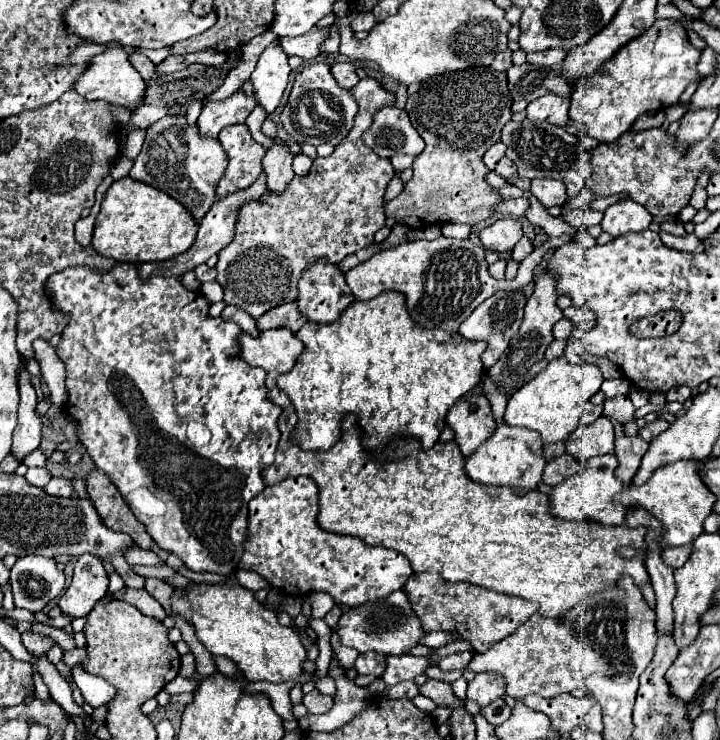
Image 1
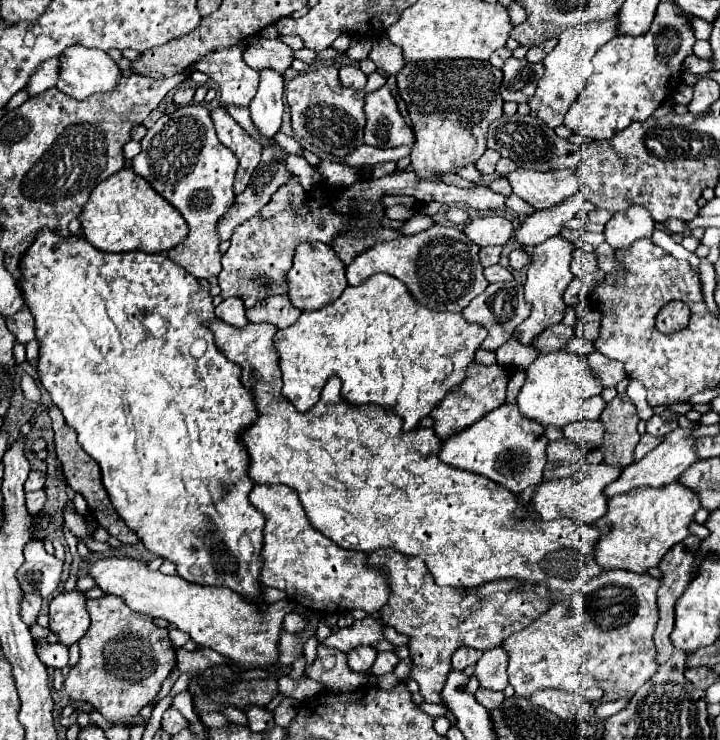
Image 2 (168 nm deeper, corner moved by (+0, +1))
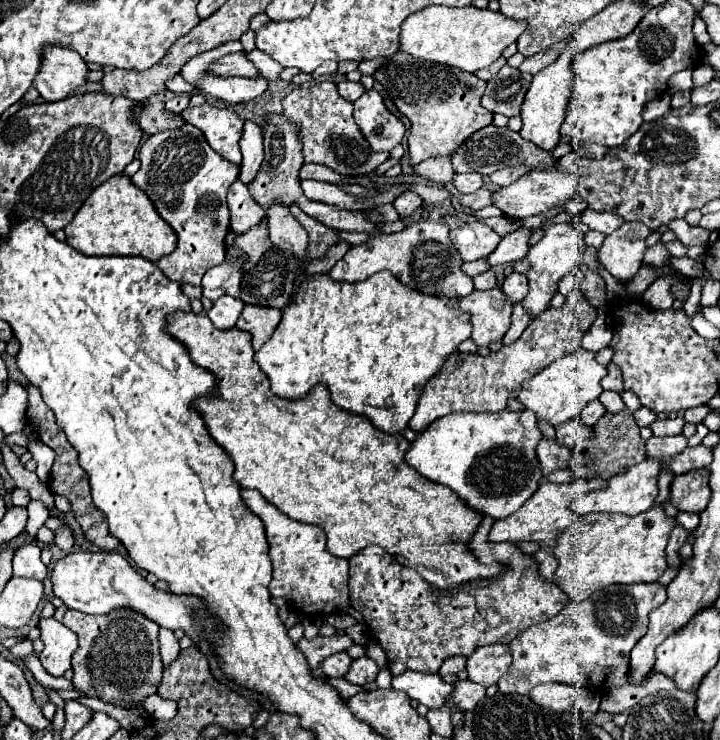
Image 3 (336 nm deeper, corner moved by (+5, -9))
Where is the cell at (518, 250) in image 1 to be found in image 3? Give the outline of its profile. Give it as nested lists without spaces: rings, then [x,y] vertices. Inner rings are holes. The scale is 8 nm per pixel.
[[[512,272],[510,276],[504,278],[504,282],[502,282],[502,292],[504,292],[506,300],[512,302],[512,304],[524,300],[524,296],[528,294],[528,280],[526,280],[526,276]]]

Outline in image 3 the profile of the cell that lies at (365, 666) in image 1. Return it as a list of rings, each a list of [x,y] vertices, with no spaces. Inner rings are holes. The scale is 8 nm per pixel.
[[[338,652],[338,654],[328,656],[328,660],[322,660],[320,670],[324,670],[324,676],[328,678],[342,678],[348,672],[350,662],[352,658],[346,652]]]

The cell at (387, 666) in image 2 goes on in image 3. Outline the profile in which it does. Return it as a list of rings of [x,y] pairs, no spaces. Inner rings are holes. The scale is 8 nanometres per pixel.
[[[362,656],[362,658],[356,658],[352,660],[350,664],[350,670],[346,672],[346,680],[352,682],[352,684],[366,684],[366,682],[372,682],[376,680],[376,674],[378,674],[378,664],[374,660],[370,660],[368,656]]]

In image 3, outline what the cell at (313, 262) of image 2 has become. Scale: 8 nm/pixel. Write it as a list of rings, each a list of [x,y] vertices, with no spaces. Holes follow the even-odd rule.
[[[272,204],[266,212],[270,240],[274,246],[280,246],[282,250],[294,252],[300,260],[306,258],[306,246],[308,246],[308,234],[302,228],[302,224],[290,214],[288,208],[282,204]]]

